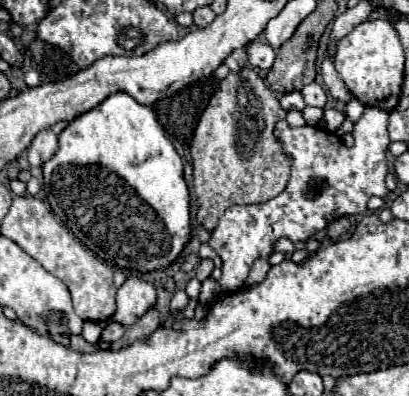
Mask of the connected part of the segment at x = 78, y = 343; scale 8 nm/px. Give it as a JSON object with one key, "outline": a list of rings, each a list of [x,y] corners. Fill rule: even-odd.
{"outline":[[[72,336],[68,346],[70,346],[74,352],[94,352],[94,350],[98,350],[96,344],[88,344],[82,336]]]}

